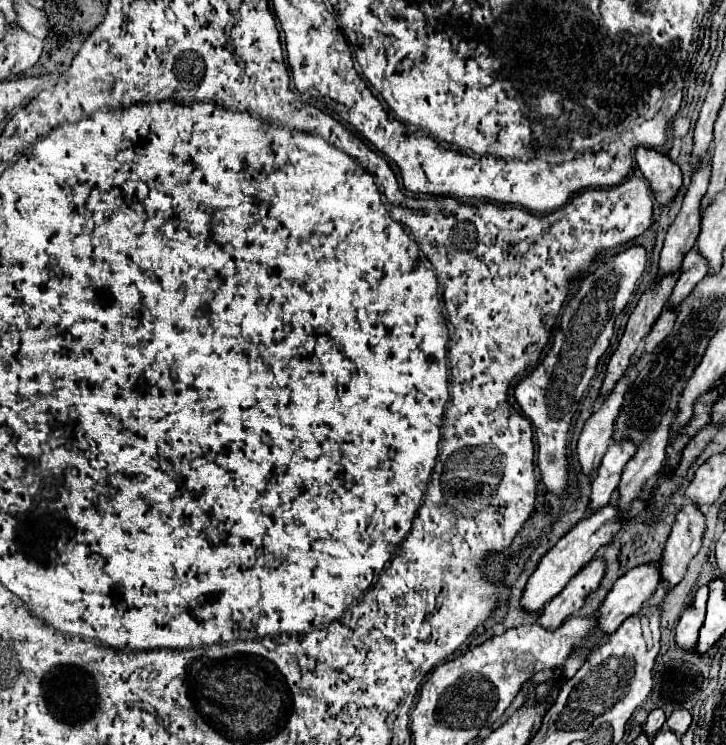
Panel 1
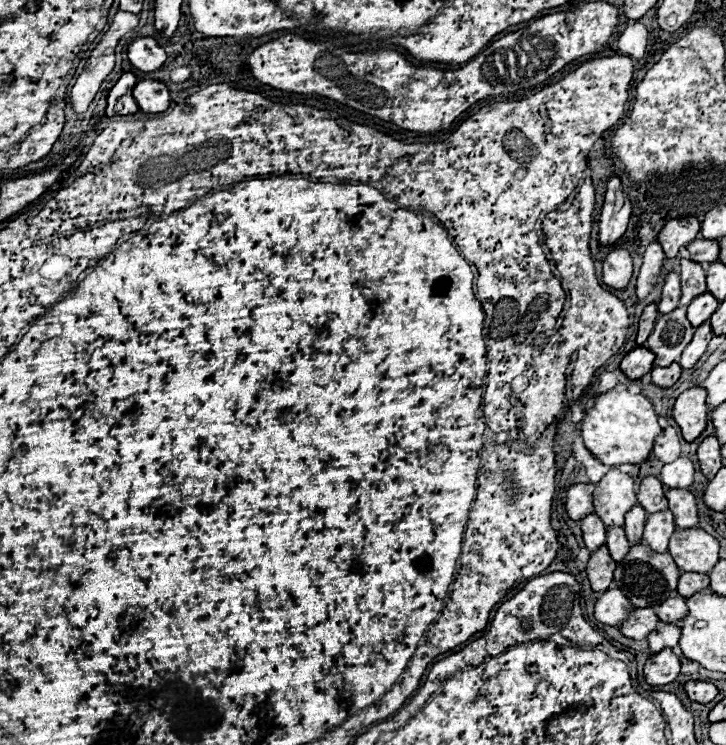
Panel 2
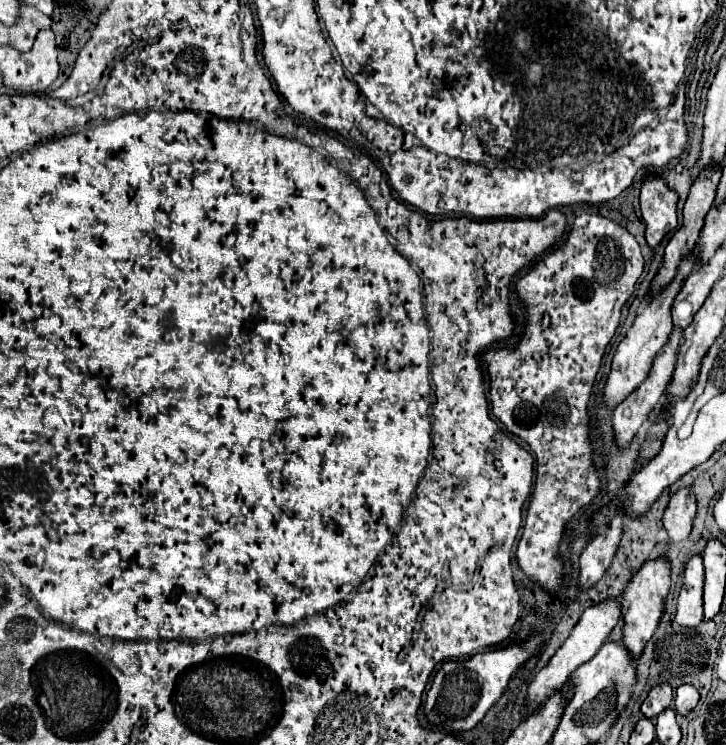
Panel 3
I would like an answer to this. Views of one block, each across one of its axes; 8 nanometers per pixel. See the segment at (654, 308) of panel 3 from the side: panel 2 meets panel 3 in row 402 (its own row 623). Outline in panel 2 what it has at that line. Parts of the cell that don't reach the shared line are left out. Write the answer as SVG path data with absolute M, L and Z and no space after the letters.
M610 588L602 592L602 596L598 598L594 618L608 626L620 626L620 622L624 622L624 618L630 614L632 608L634 608L632 602L618 588Z

